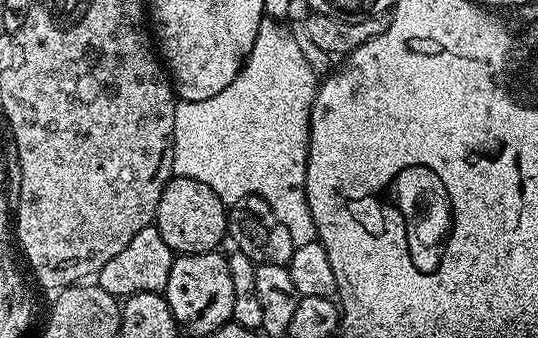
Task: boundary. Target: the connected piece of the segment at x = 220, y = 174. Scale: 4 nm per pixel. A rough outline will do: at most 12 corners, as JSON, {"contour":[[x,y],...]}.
{"contour":[[265,19],[243,70],[175,106],[172,174],[260,197],[313,243],[315,69]]}

